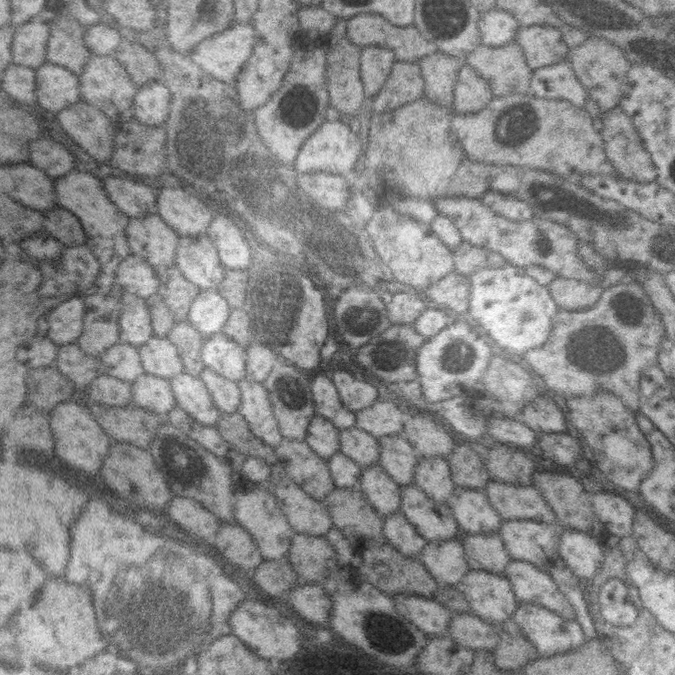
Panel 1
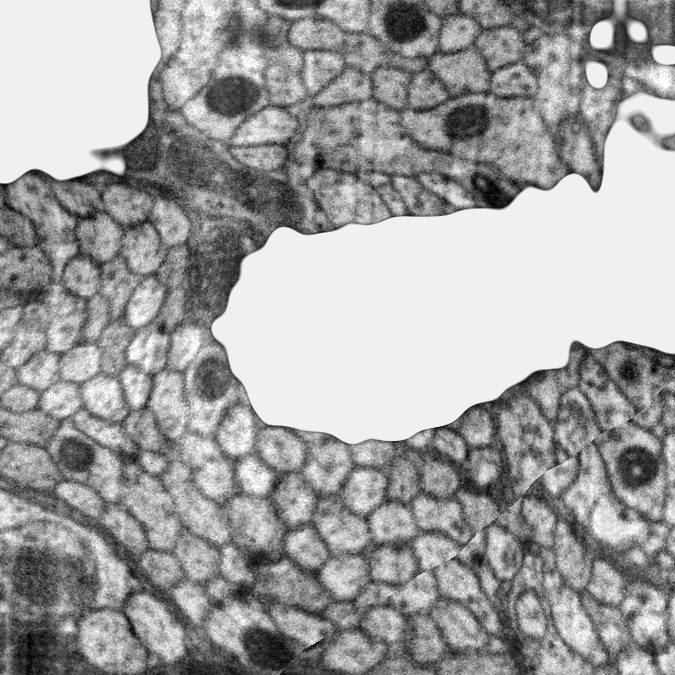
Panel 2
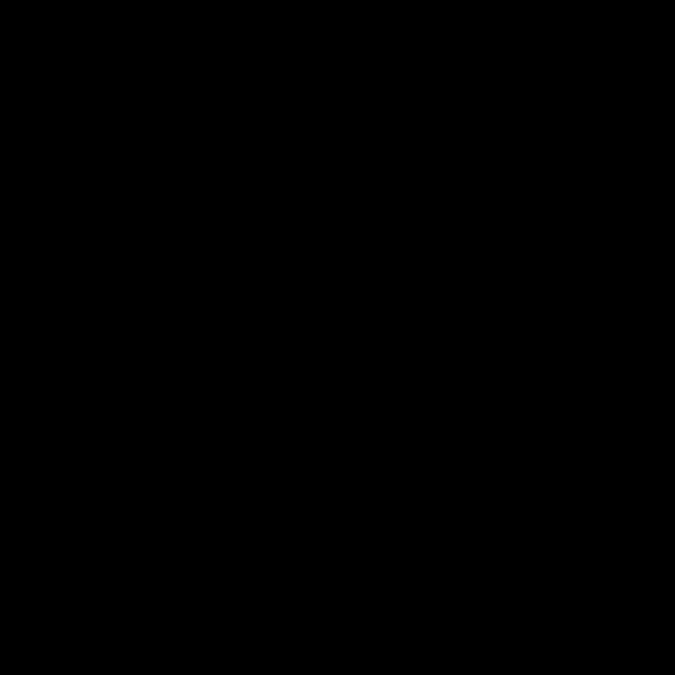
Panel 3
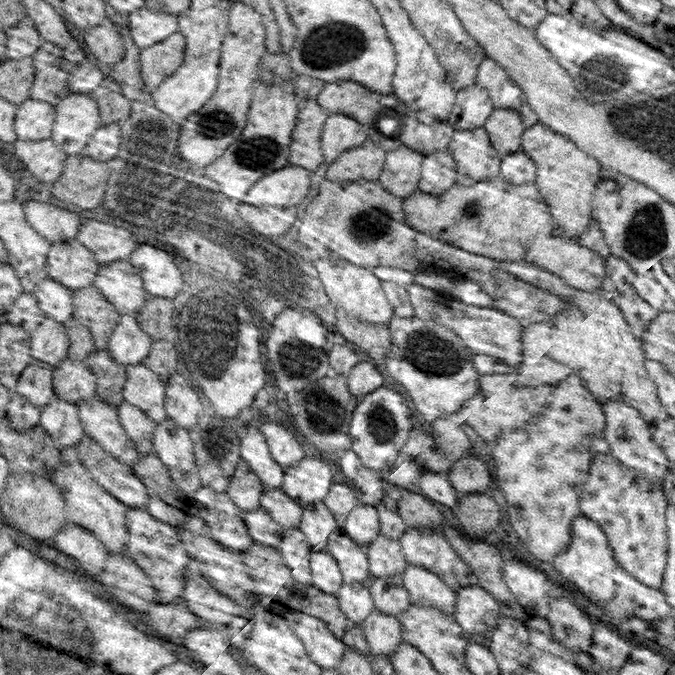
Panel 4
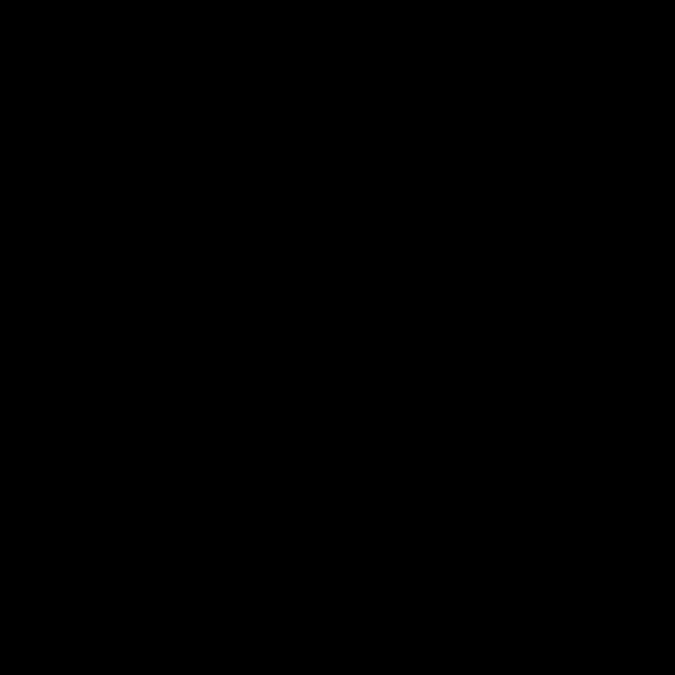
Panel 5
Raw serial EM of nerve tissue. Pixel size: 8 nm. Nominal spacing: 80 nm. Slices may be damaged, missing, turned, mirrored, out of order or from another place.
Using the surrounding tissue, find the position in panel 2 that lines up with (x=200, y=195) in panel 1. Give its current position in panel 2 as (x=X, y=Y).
(x=140, y=185)

